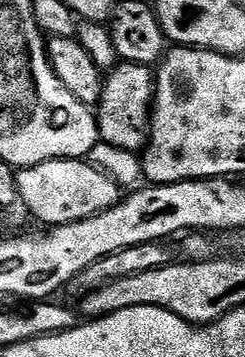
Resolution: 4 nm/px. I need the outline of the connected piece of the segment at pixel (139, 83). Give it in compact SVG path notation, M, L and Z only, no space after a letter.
M125 62L119 63L105 77L102 96L96 105L101 143L129 152L141 153L145 149L150 143L150 109L154 102L155 79L155 73L147 65Z

